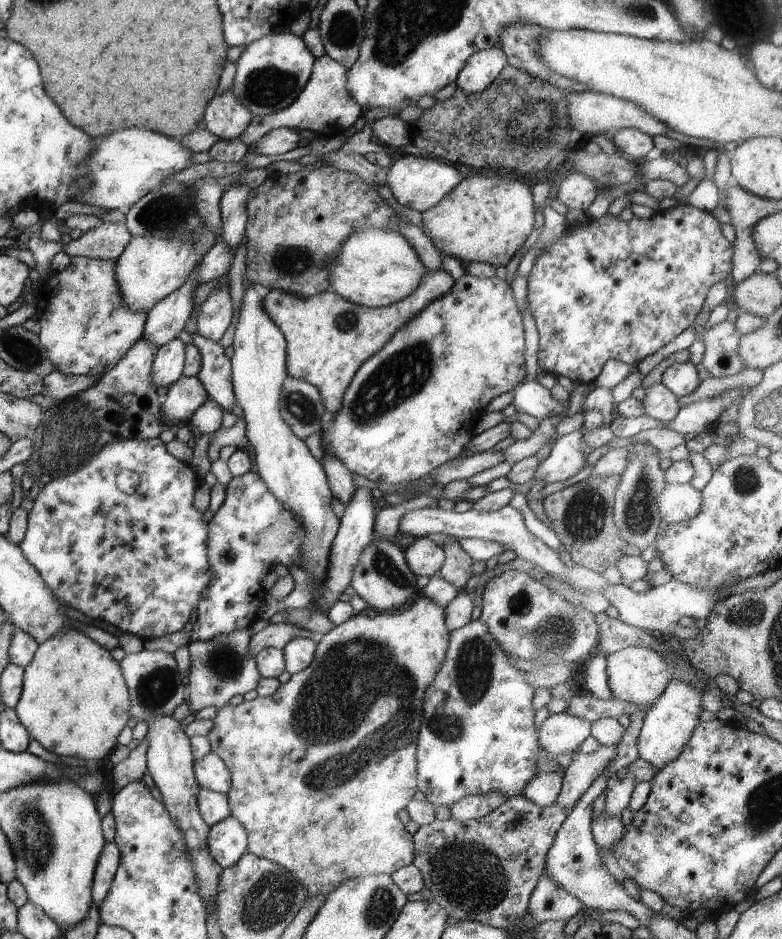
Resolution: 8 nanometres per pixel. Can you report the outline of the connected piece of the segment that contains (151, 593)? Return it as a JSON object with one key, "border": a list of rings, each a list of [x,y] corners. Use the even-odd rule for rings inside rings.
{"border":[[[158,437],[152,439],[125,439],[114,441],[113,444],[105,444],[99,452],[94,453],[85,464],[75,468],[73,472],[66,473],[65,476],[57,477],[55,480],[49,480],[43,484],[38,491],[33,505],[26,515],[26,528],[23,540],[19,542],[19,547],[29,564],[37,570],[45,586],[53,592],[53,596],[61,602],[63,606],[69,606],[79,610],[85,616],[93,621],[103,620],[111,626],[119,628],[123,633],[134,634],[142,641],[151,640],[171,632],[177,632],[184,629],[190,619],[191,612],[196,608],[197,601],[201,592],[205,592],[209,584],[209,562],[207,562],[207,523],[203,520],[203,514],[197,512],[193,506],[193,493],[199,484],[199,478],[189,468],[188,463],[181,462],[169,455],[165,450],[165,443],[162,443]],[[121,470],[131,470],[139,476],[139,482],[133,488],[131,494],[121,492],[117,488],[117,474]]]}

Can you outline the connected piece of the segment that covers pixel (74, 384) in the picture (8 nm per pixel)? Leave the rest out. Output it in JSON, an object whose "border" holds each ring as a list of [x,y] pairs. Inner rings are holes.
{"border":[[[56,370],[49,372],[43,377],[44,388],[41,392],[43,396],[55,399],[64,399],[79,391],[87,389],[99,381],[101,375],[97,376],[79,376],[79,374],[61,374]]]}

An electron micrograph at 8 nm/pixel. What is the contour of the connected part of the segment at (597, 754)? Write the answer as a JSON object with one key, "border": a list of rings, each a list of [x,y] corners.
{"border":[[[603,745],[590,753],[573,751],[573,758],[564,771],[563,784],[555,798],[555,804],[570,811],[595,777],[606,771],[606,766],[615,754],[616,746]]]}

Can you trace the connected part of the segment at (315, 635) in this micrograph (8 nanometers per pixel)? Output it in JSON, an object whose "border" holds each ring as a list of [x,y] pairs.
{"border":[[[269,623],[265,628],[259,630],[256,634],[249,639],[249,654],[255,656],[259,650],[267,647],[275,647],[279,650],[295,638],[308,638],[311,639],[315,644],[321,640],[322,634],[319,632],[313,632],[305,630],[303,628],[297,628],[291,626],[289,623]]]}

